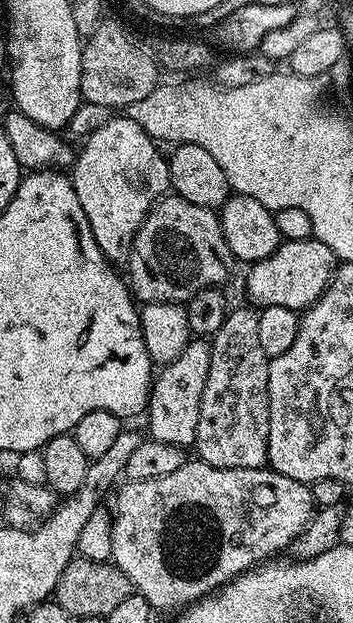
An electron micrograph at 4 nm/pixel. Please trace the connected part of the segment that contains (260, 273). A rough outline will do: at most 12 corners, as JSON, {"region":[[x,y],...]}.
{"region":[[311,237],[252,263],[248,301],[304,312],[335,259]]}

